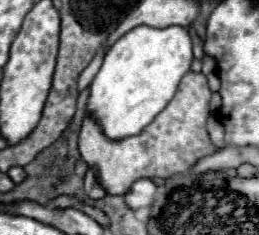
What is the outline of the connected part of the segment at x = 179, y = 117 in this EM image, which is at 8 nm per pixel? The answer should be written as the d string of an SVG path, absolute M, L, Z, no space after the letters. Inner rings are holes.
M188 71L180 81L174 99L166 105L162 113L156 115L156 119L140 135L126 137L122 141L110 141L102 133L102 129L98 129L96 121L86 117L78 139L80 155L94 171L96 181L106 189L108 195L124 195L136 179L148 177L148 173L168 173L168 177L184 175L190 169L190 165L194 165L200 157L206 157L216 151L206 133L210 97L212 91L208 87L206 75Z

